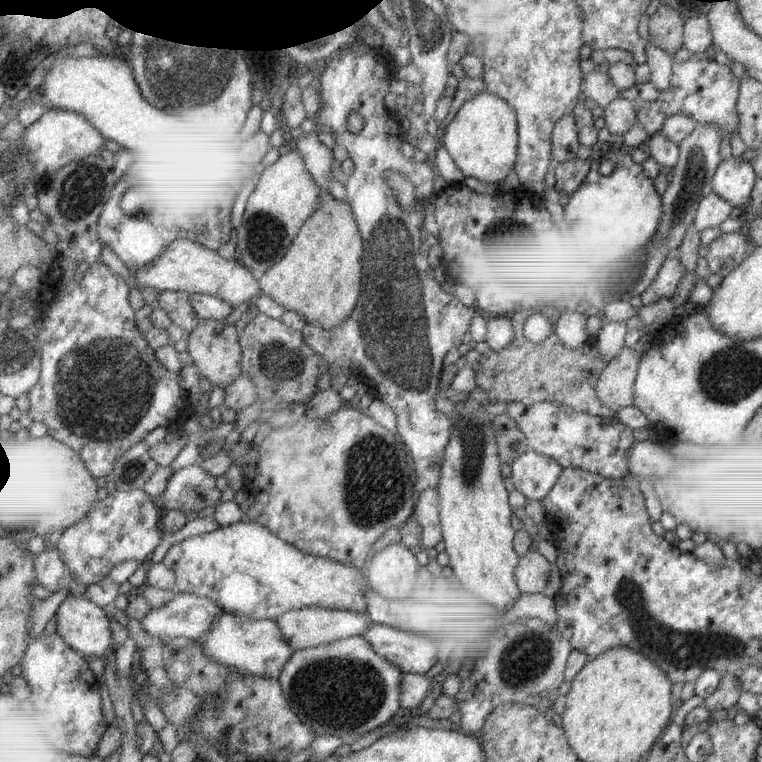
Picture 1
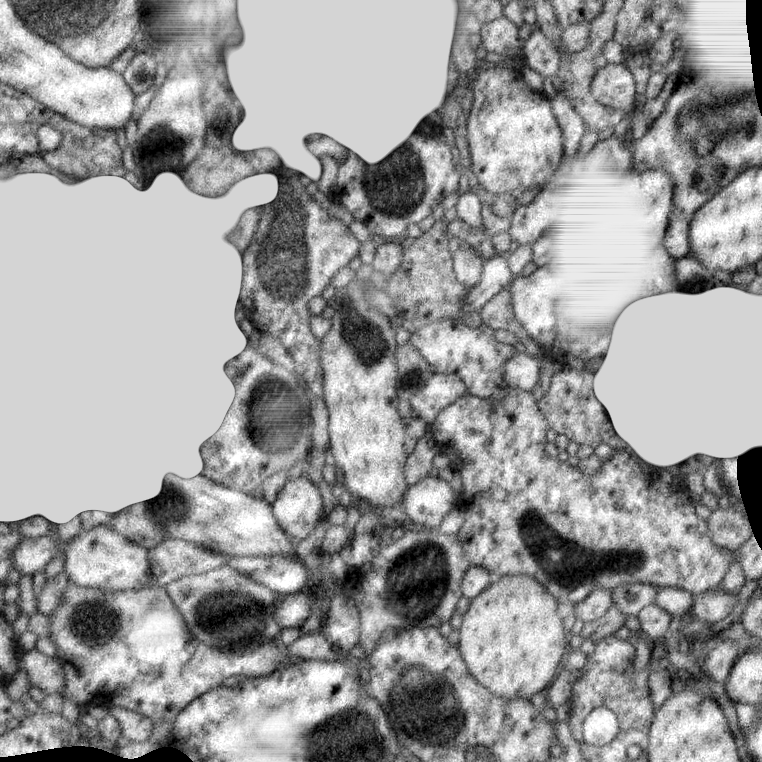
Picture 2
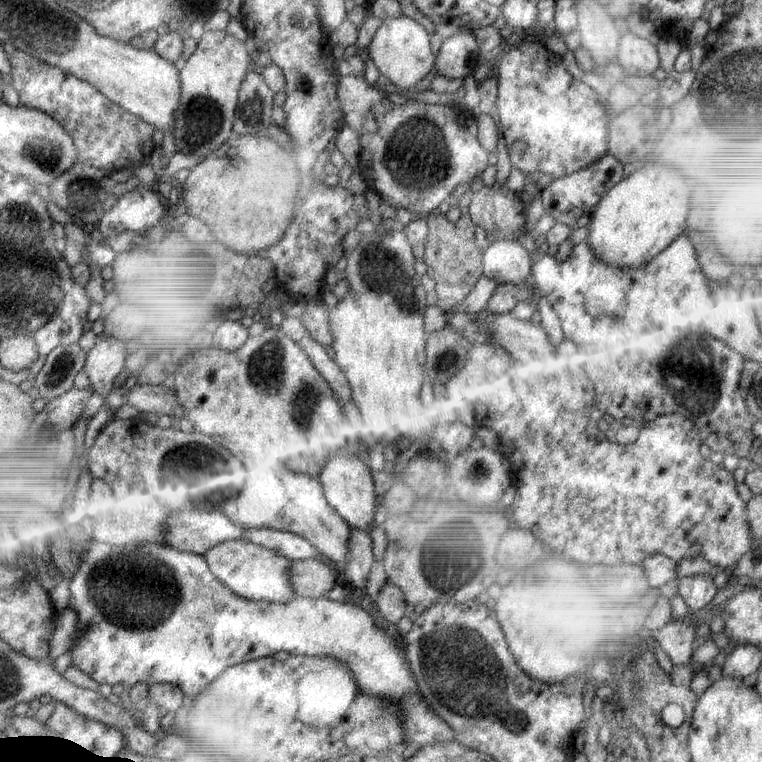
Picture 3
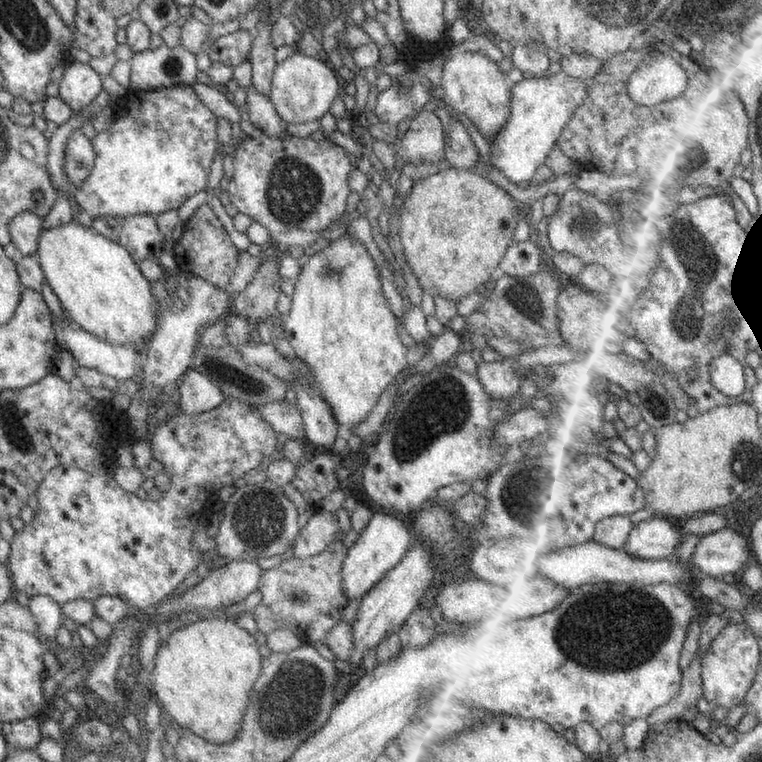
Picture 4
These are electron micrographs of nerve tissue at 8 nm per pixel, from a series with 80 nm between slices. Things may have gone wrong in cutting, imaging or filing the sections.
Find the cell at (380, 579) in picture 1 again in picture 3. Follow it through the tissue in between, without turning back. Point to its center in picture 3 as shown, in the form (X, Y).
(348, 486)

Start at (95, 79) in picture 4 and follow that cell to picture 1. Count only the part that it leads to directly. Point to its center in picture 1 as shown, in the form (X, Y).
(733, 180)

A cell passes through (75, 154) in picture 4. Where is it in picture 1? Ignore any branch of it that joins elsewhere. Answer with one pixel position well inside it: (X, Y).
(726, 251)

